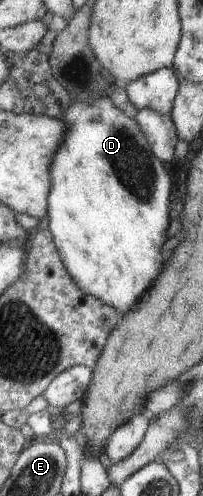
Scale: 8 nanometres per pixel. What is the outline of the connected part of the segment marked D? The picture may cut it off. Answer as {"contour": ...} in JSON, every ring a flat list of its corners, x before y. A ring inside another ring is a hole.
{"contour":[[101,98,99,102,95,99,90,105,85,103,73,102,63,114,61,114,61,123,66,126,64,136,61,137,60,145,52,154,52,161,48,170,50,176,50,189,47,195,47,226,48,231,52,234,54,245,57,247,59,258,69,273,69,276,74,280,77,288,81,292,94,296,103,304,114,308,122,316,125,314,131,305,134,305,141,294,153,284,153,278,161,272,161,268,165,266,165,256,161,254,161,246,165,242,165,234,167,234,167,226,169,226,169,192,171,192,171,180,167,176,167,172,163,169,162,162,152,155,149,150,149,145,144,139,144,134,134,121,134,118,129,118,123,111,117,110,114,104]]}

